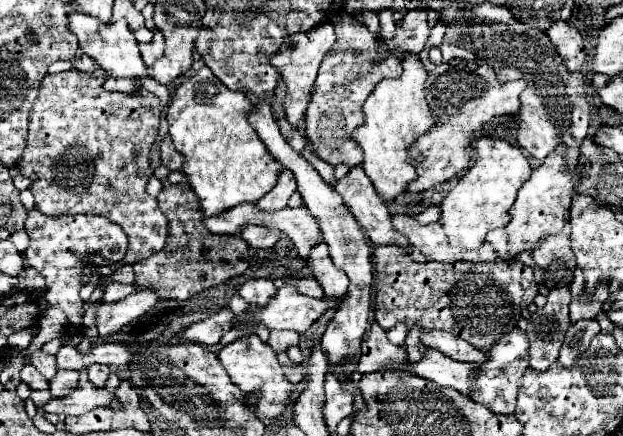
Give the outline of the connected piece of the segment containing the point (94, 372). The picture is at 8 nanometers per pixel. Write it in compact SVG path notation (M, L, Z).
M96 364L96 366L88 366L88 380L96 386L96 388L102 388L106 378L110 374L110 368L104 366L104 364Z

